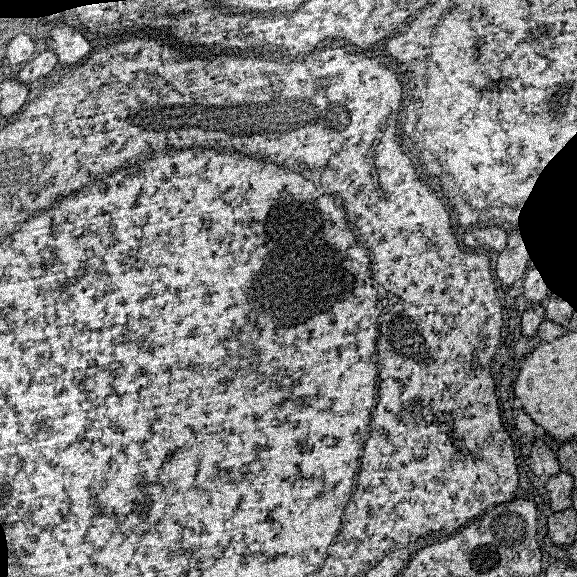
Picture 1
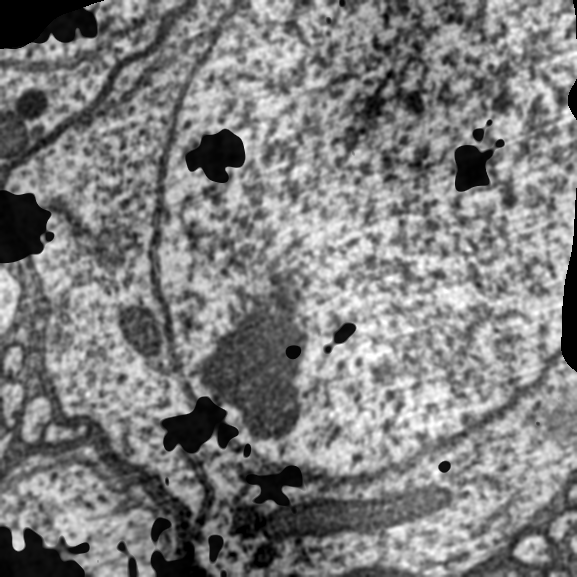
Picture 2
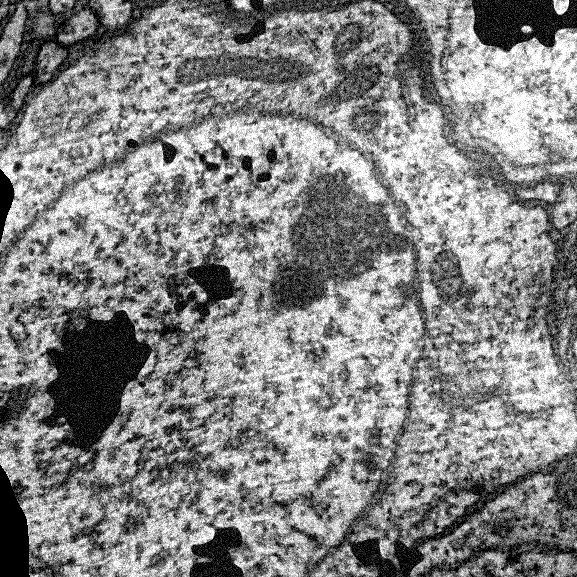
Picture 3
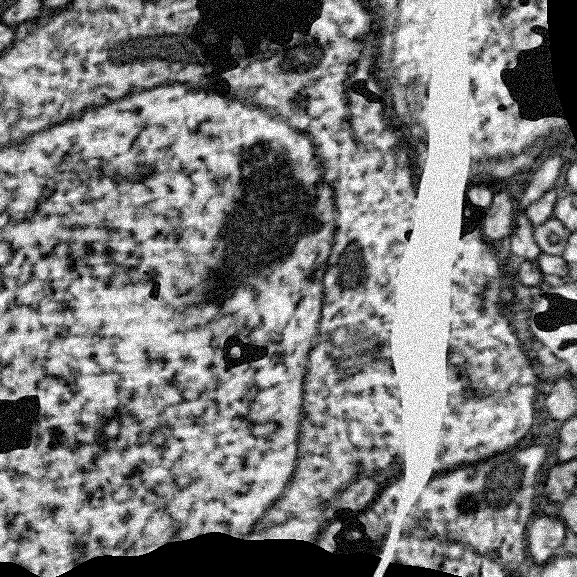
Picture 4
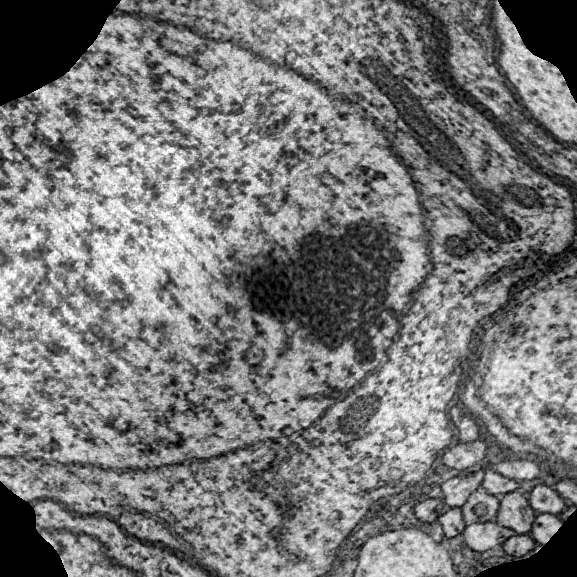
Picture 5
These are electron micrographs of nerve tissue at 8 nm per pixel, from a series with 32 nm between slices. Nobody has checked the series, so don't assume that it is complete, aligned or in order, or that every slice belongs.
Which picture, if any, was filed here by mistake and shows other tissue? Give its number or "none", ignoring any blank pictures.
none

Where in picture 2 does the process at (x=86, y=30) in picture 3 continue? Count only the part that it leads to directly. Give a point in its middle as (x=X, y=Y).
(x=559, y=525)

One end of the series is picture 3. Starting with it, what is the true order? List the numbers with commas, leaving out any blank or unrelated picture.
3, 5, 4, 2, 1

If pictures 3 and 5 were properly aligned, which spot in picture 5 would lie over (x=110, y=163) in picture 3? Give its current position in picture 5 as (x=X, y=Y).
(x=268, y=63)

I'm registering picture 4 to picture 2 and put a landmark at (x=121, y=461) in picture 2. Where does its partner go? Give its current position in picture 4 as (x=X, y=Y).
(x=405, y=137)

